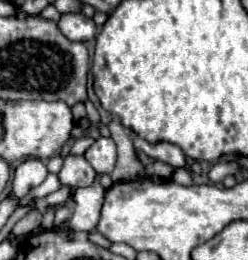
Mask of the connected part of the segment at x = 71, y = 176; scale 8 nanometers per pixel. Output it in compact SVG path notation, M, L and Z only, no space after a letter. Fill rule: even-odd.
M68 155L64 159L62 171L58 173L58 179L64 187L72 187L72 191L76 191L80 187L90 187L96 179L96 171L84 157Z

